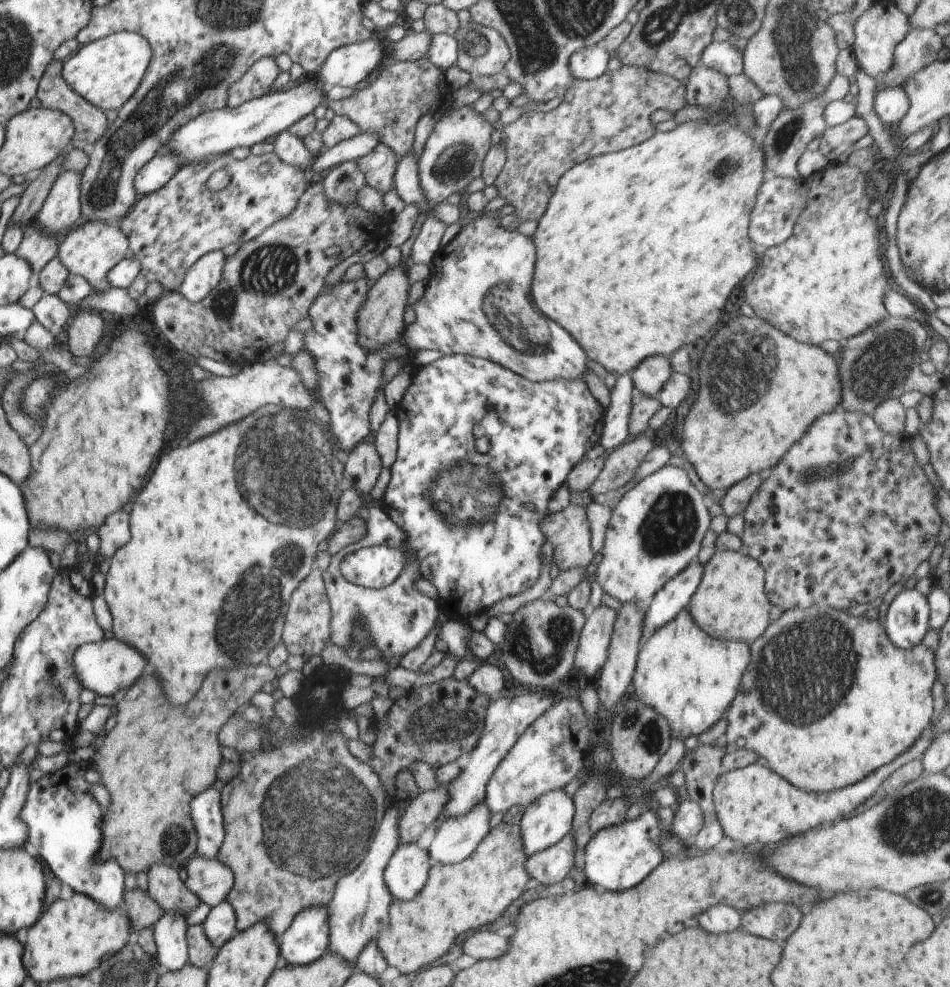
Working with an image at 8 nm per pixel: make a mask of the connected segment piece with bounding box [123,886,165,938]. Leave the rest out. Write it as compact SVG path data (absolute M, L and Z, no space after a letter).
M138 886L124 893L123 904L131 918L131 930L135 933L135 938L145 928L154 926L165 913L159 902L149 895L148 890L144 891Z

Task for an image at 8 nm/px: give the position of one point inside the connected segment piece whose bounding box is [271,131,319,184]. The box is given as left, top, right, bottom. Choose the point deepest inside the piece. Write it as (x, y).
(290, 149)

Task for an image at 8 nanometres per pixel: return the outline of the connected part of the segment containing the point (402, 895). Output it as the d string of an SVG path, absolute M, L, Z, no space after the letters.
M416 841L402 843L385 868L384 880L393 900L410 900L426 884L432 858Z

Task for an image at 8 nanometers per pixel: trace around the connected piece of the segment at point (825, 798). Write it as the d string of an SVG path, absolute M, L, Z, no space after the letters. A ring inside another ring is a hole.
M931 722L930 728L905 753L899 754L887 765L873 770L866 778L862 778L852 786L822 794L812 794L796 788L787 778L782 778L763 762L723 772L717 778L713 790L713 803L723 834L732 840L742 842L748 848L752 846L760 848L819 827L824 822L832 822L840 816L848 816L856 806L866 802L874 794L874 790L880 788L894 771L911 760L921 759L932 741Z

